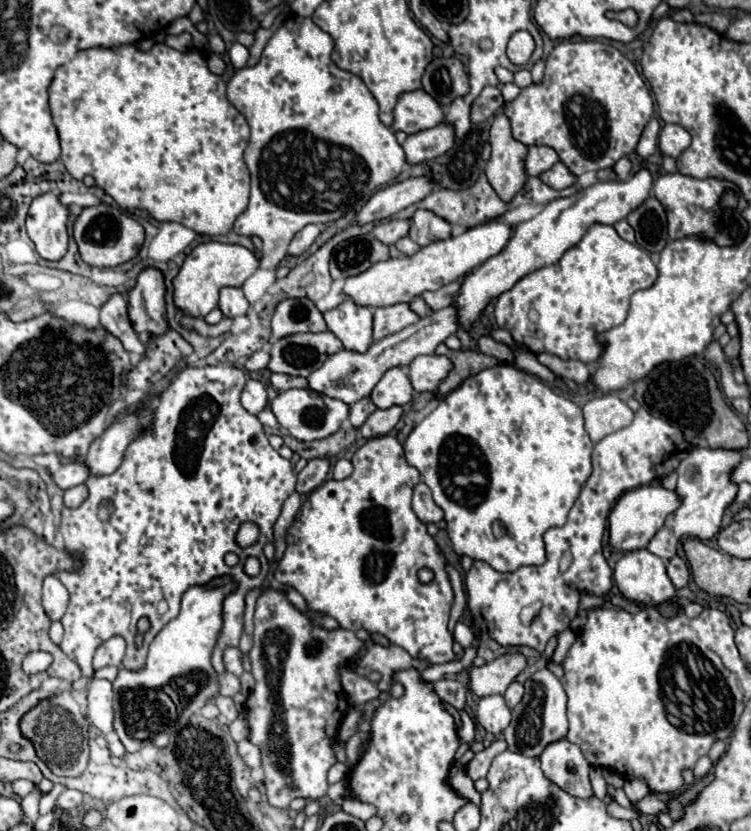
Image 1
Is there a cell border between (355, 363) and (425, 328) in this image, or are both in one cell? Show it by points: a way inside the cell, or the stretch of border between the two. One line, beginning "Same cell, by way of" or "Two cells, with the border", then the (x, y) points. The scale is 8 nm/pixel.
Same cell, by way of (375, 367)

